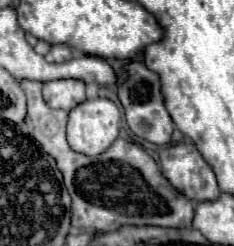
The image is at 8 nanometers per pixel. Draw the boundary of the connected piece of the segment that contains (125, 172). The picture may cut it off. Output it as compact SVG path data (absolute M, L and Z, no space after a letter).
M22 80L20 86L28 98L28 116L26 128L28 134L42 144L42 148L56 160L68 194L72 196L72 226L88 228L88 230L116 230L124 224L134 226L162 226L162 228L190 228L196 204L178 194L168 180L160 174L158 164L136 144L126 142L122 138L114 140L114 144L98 154L86 156L70 150L66 142L66 118L64 110L52 110L42 100L40 82Z

